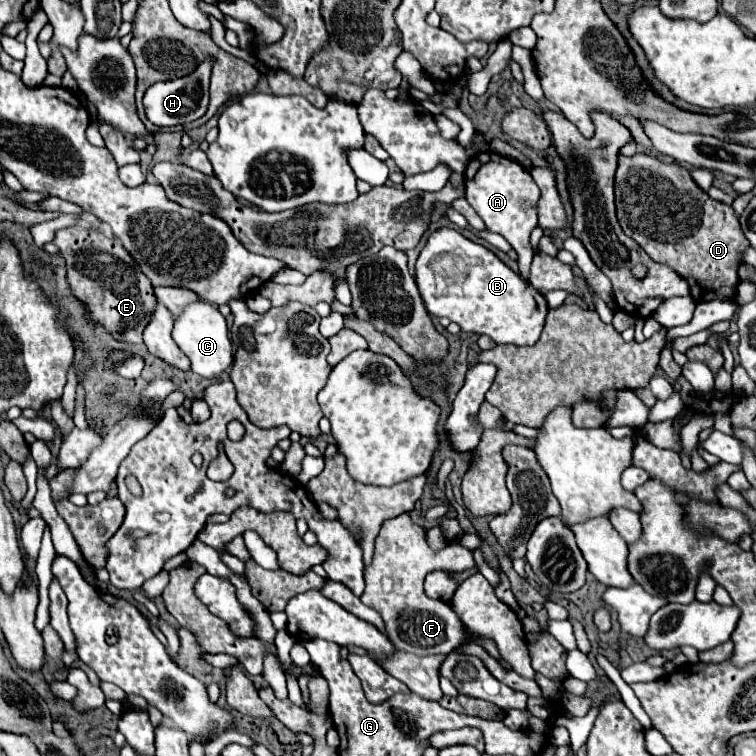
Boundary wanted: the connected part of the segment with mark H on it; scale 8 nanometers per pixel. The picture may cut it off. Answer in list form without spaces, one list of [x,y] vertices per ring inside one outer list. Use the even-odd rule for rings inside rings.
[[[205,60],[193,74],[177,78],[173,82],[157,82],[153,84],[143,98],[145,114],[155,126],[175,126],[175,124],[185,124],[191,120],[197,120],[205,114],[207,110],[207,98],[209,98],[209,72],[211,64]]]

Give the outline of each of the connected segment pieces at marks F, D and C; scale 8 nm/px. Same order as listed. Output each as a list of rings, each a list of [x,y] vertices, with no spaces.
[[[407,512],[383,522],[381,532],[375,540],[375,556],[369,568],[365,568],[365,592],[361,596],[363,604],[375,608],[383,622],[389,642],[401,650],[415,656],[449,654],[457,646],[467,642],[467,634],[457,614],[449,604],[433,600],[423,592],[423,578],[431,570],[445,570],[460,573],[475,568],[473,552],[459,542],[447,544],[445,550],[435,554],[425,540],[425,530],[417,526]]]
[[[637,152],[627,158],[619,154],[615,174],[617,218],[629,234],[657,264],[667,264],[691,284],[693,300],[733,300],[739,286],[737,268],[749,248],[737,214],[731,206],[711,200],[693,180],[685,166],[661,164],[657,158]]]
[[[201,300],[195,304],[189,304],[183,310],[183,314],[175,320],[173,338],[177,346],[183,350],[183,354],[191,360],[191,370],[203,378],[219,378],[233,364],[233,348],[229,340],[229,330],[227,330],[225,318],[213,304],[207,304]]]

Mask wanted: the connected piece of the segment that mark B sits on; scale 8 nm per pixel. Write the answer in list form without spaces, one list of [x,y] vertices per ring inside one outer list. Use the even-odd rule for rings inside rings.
[[[439,228],[429,236],[423,252],[417,258],[415,280],[417,280],[421,298],[425,302],[425,308],[431,316],[435,318],[445,316],[451,322],[457,322],[463,332],[487,334],[497,344],[533,346],[539,340],[539,334],[545,324],[545,316],[549,312],[547,300],[543,294],[531,288],[521,276],[517,276],[509,266],[505,266],[491,250],[467,240],[463,234],[451,228]]]

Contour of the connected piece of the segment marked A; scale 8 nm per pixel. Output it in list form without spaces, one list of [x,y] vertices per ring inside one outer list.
[[[479,152],[471,158],[467,170],[465,170],[465,198],[467,202],[475,208],[475,212],[483,218],[485,226],[489,226],[491,232],[501,234],[519,254],[519,270],[521,276],[527,278],[529,270],[529,258],[531,258],[531,248],[529,248],[529,234],[537,226],[537,214],[535,210],[525,208],[525,200],[529,198],[527,194],[539,194],[537,184],[533,182],[531,174],[521,166],[519,162],[513,162],[509,158],[503,158],[501,154],[491,154],[491,152]]]

